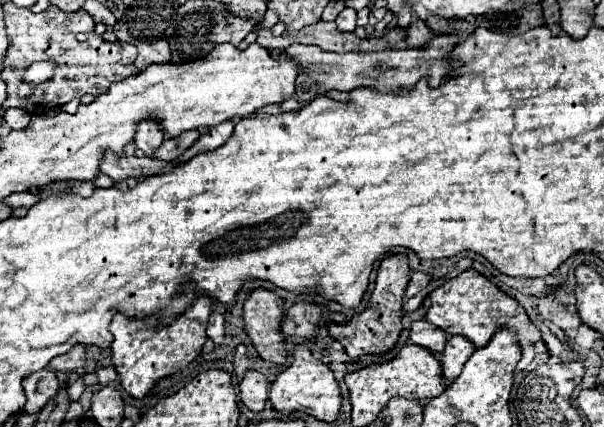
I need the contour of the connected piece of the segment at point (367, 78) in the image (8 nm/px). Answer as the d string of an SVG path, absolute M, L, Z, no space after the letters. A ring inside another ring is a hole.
M434 36L428 46L424 48L406 48L406 50L382 50L382 52L348 52L348 54L336 54L336 52L324 52L318 46L306 46L304 44L292 44L282 54L284 56L292 56L300 66L302 72L298 74L296 79L296 95L299 91L310 92L315 95L324 94L328 90L342 90L342 92L350 92L354 88L360 86L372 86L376 90L398 90L404 86L414 86L422 76L428 76L430 86L438 86L442 82L442 78L448 74L448 66L446 66L446 56L450 54L450 50L456 46L456 42L450 36Z

